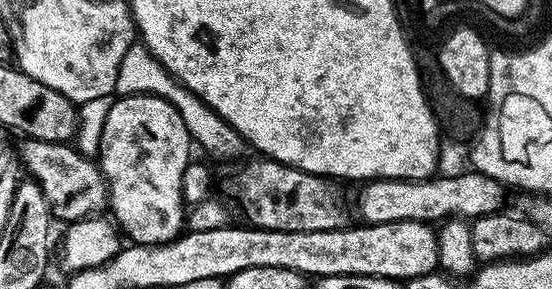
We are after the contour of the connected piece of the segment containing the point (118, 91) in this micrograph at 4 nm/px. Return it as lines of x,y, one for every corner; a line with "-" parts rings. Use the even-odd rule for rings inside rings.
134,43
125,52
125,56
119,64
114,93
118,97
149,95
165,98
181,114
192,141
213,156
227,158
235,155
240,146
243,146
242,137
239,137
233,128
225,123
203,100
197,98
187,87
169,75
168,71
151,55
151,52
140,43

